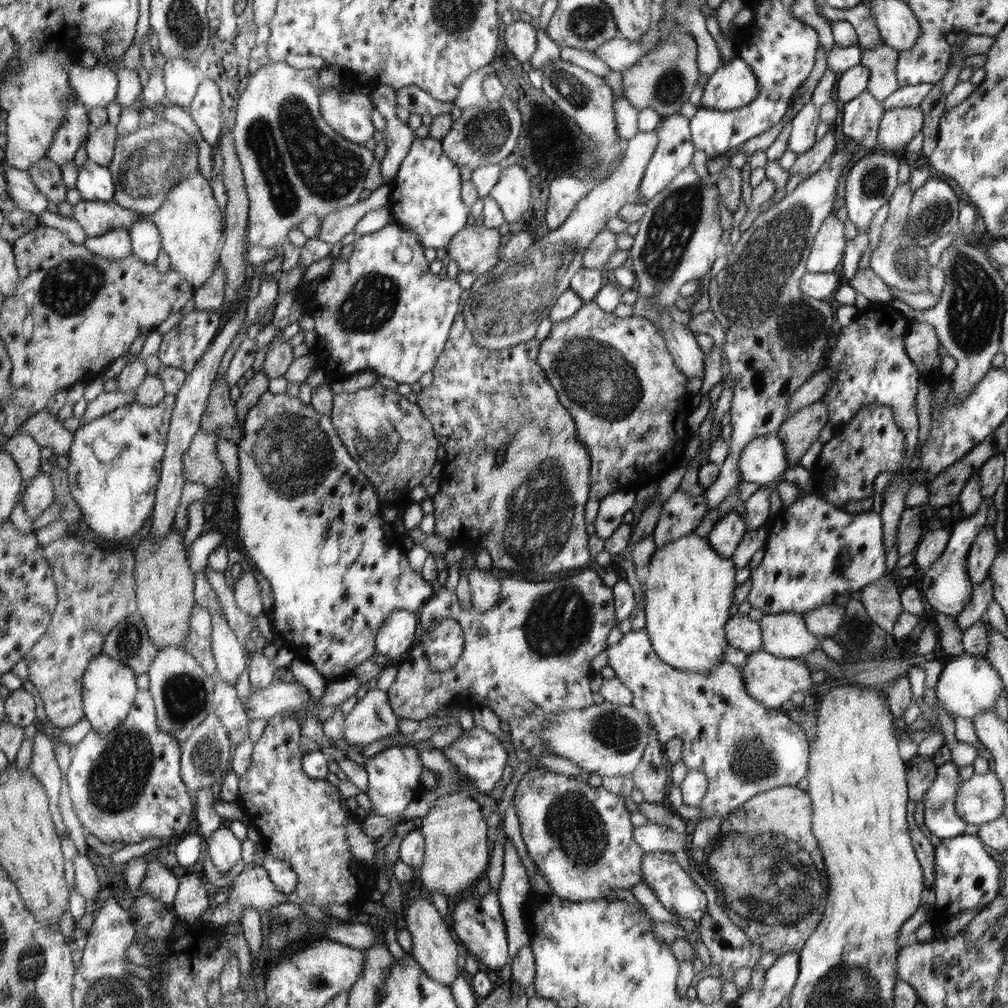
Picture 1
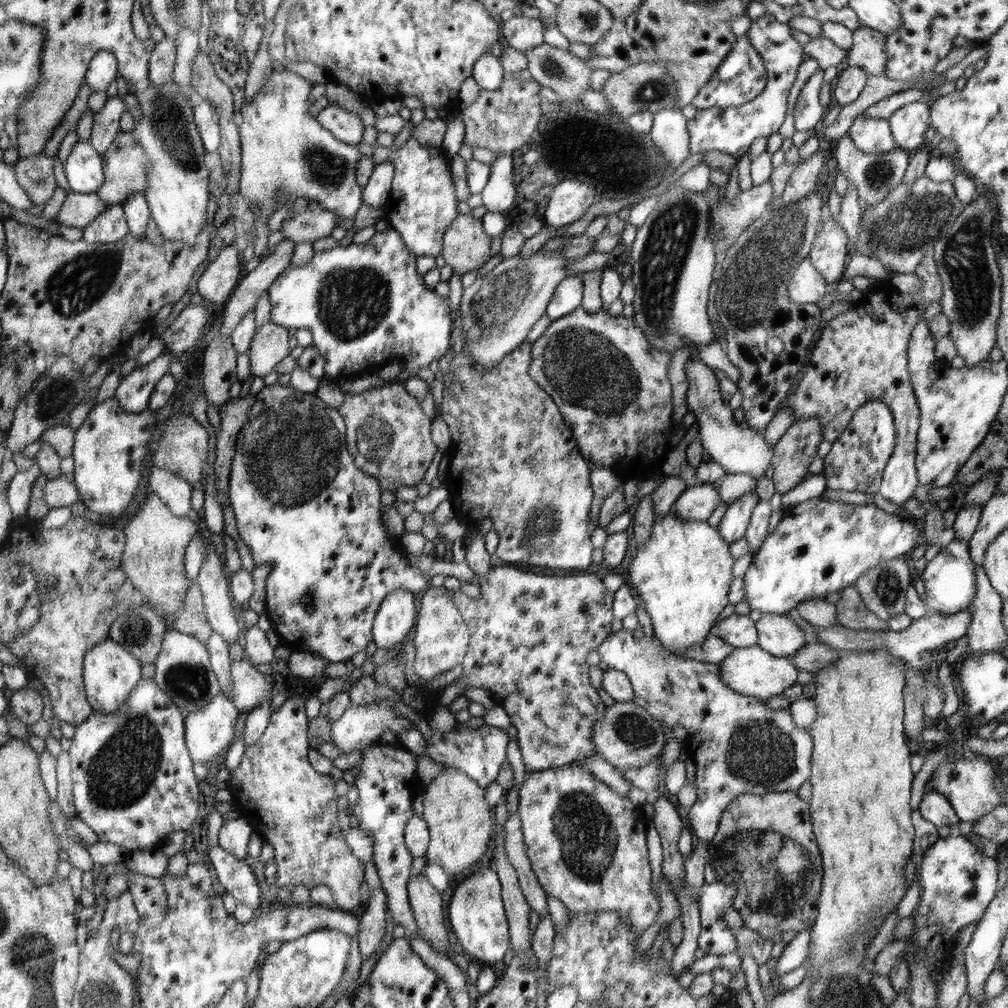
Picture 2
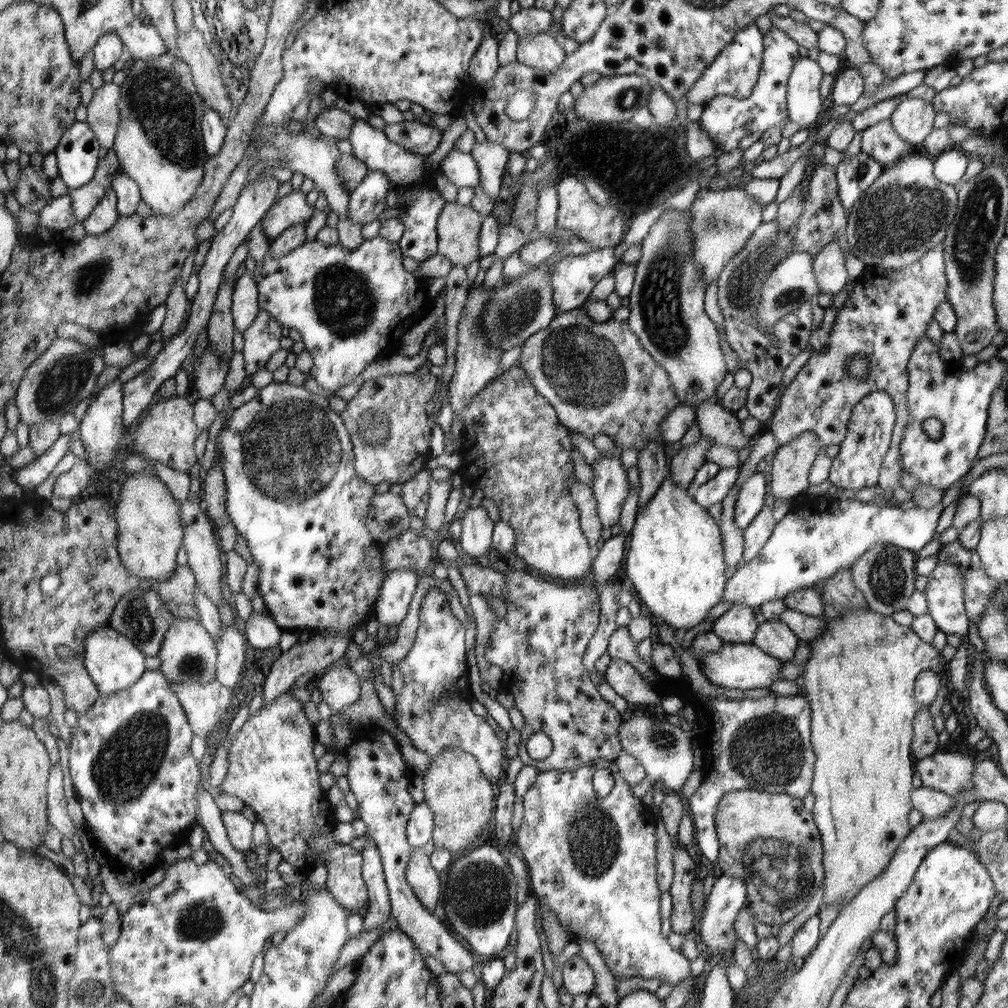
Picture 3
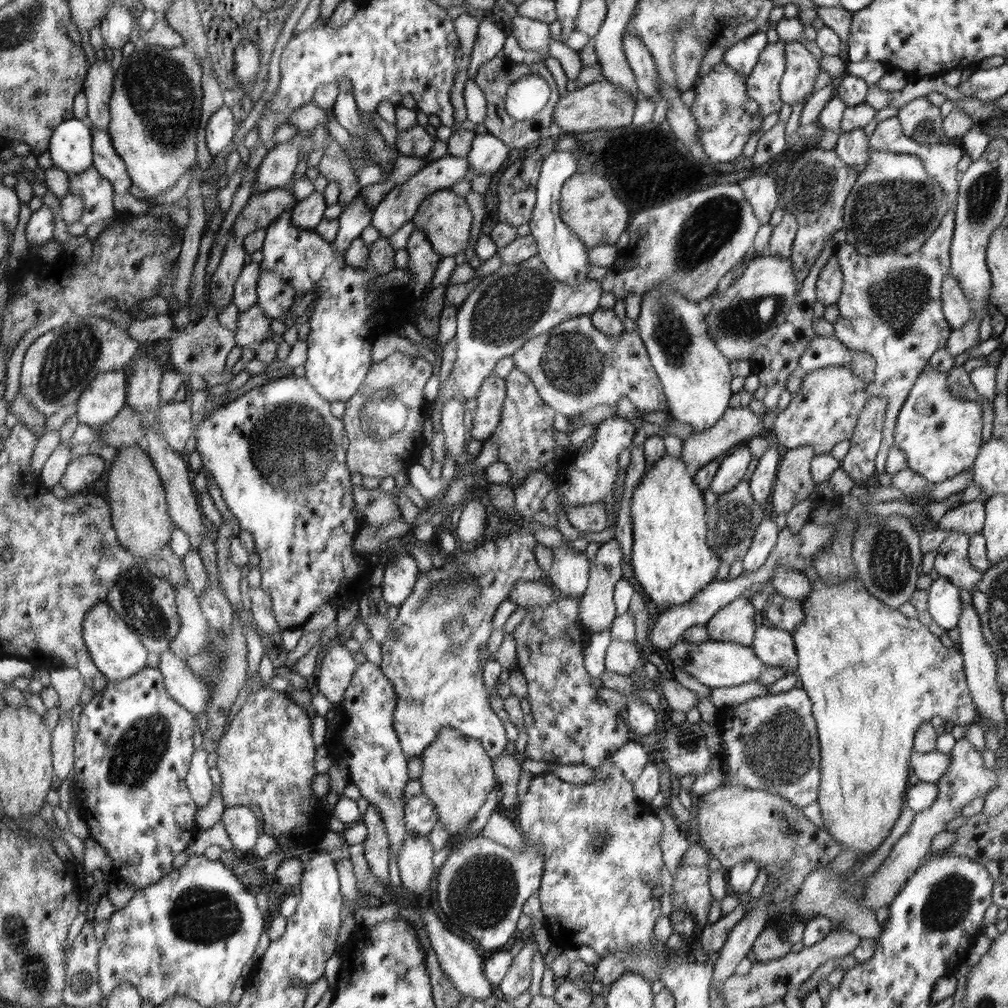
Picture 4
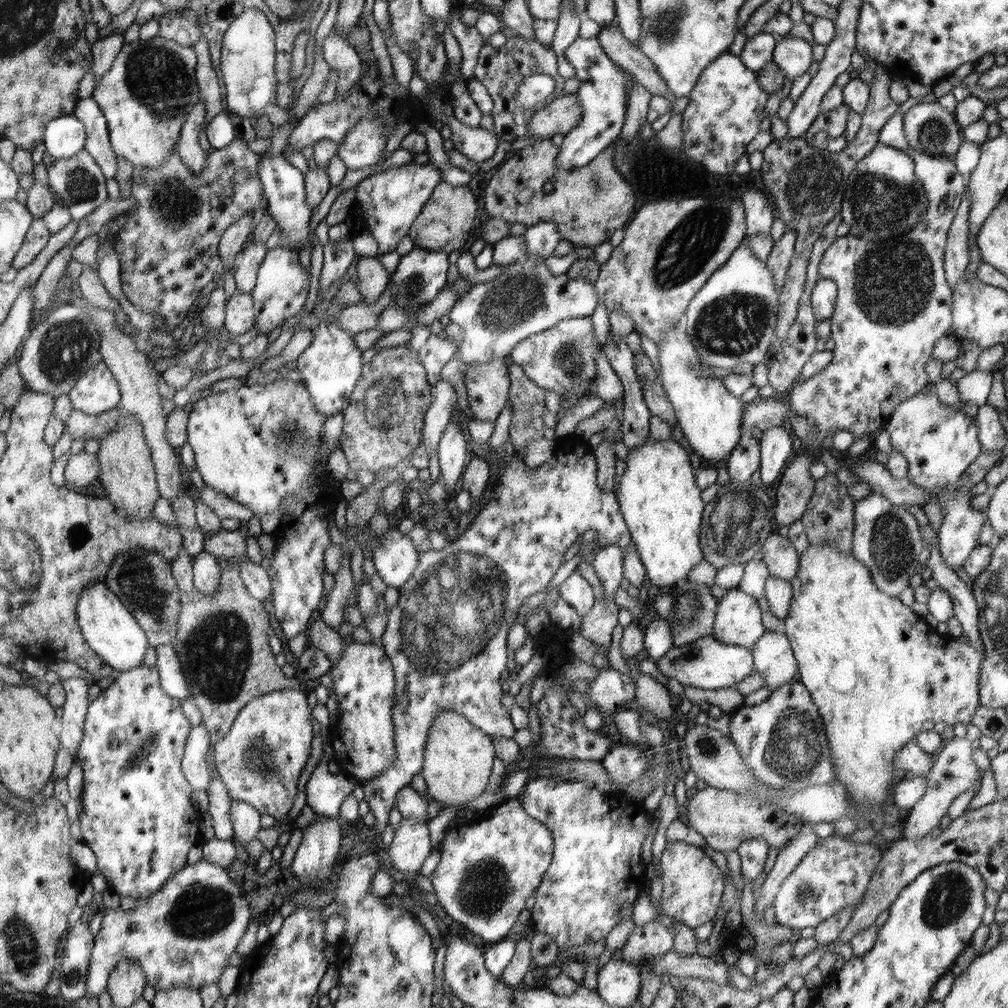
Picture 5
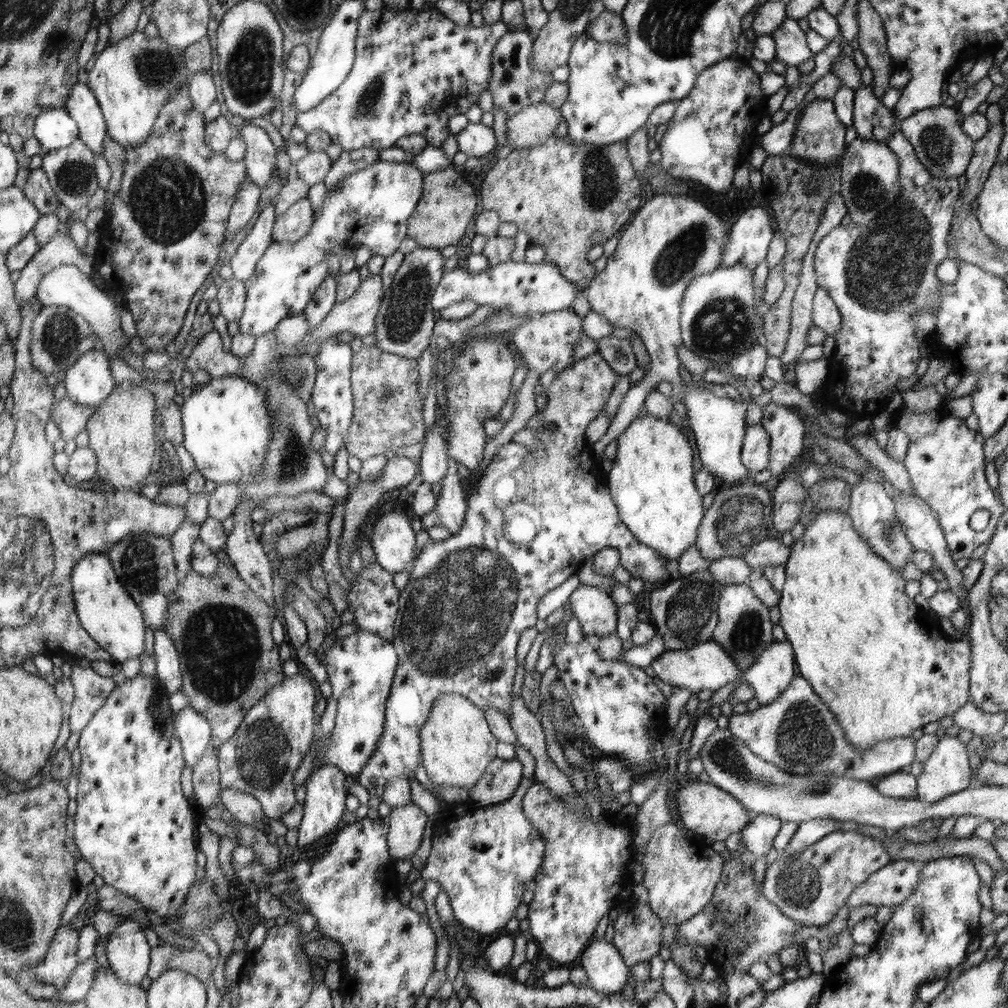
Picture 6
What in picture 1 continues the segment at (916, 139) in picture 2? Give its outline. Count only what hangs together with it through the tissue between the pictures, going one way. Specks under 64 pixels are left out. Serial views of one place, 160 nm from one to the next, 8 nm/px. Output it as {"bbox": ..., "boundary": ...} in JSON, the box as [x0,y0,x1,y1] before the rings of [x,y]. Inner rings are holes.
{"bbox":[878,107,924,154],"boundary":[[[920,107],[885,110],[879,122],[878,150],[901,154],[910,140],[922,130],[924,120]]]}

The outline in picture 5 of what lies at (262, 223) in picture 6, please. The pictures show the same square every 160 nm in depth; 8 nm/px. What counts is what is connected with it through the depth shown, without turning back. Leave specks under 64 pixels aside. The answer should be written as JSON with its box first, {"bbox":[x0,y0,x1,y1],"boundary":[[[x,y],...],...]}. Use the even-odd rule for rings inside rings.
{"bbox":[232,241,267,293],"boundary":[[[252,241],[239,255],[232,274],[236,281],[236,290],[239,290],[240,293],[252,293],[252,289],[256,285],[258,270],[267,252],[266,246],[262,241],[258,243]]]}

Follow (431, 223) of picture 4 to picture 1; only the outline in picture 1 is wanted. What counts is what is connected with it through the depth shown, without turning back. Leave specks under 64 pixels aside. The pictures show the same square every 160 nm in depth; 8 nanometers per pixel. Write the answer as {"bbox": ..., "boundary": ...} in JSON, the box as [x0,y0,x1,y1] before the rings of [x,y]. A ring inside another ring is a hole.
{"bbox":[444,224,500,276],"boundary":[[[467,224],[452,238],[444,253],[455,260],[460,271],[477,276],[493,270],[500,262],[500,232],[484,225]]]}

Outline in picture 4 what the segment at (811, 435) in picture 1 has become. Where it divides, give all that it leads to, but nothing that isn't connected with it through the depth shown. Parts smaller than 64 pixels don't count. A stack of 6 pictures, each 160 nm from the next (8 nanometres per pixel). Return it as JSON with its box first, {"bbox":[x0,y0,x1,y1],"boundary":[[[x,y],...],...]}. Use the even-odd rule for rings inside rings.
{"bbox":[772,447,815,514],"boundary":[[[812,447],[787,449],[778,463],[772,487],[772,508],[777,514],[788,514],[795,504],[811,496],[815,482],[811,475]]]}

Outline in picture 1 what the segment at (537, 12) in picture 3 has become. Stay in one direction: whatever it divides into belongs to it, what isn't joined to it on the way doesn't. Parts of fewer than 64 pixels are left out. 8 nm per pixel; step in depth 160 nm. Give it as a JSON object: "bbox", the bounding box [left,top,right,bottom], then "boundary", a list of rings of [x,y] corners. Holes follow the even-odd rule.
{"bbox":[505,21,538,62],"boundary":[[[513,21],[505,28],[505,42],[508,50],[518,62],[528,62],[538,48],[538,29],[530,22]]]}

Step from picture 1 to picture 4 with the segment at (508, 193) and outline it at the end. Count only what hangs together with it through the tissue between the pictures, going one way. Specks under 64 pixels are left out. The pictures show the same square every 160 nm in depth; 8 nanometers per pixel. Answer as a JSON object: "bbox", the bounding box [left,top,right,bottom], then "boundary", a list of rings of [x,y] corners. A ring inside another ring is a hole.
{"bbox":[467,132,509,175],"boundary":[[[488,132],[475,133],[467,158],[475,175],[494,175],[508,158],[509,150],[509,146],[498,137]]]}

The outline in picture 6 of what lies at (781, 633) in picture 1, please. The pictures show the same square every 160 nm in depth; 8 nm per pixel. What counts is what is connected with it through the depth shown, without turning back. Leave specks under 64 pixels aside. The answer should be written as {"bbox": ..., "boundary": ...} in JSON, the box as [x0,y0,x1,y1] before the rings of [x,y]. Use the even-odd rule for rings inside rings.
{"bbox":[740,640,797,705],"boundary":[[[774,640],[752,666],[741,672],[740,679],[753,686],[758,702],[765,705],[782,694],[797,675],[797,669],[792,645],[788,641]]]}

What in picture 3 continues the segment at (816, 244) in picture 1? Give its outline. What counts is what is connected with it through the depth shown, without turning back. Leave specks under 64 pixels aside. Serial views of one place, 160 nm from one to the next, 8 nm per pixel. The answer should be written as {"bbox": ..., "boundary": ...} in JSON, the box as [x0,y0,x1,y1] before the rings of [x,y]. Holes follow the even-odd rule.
{"bbox":[813,241,851,296],"boundary":[[[836,241],[822,248],[822,252],[813,258],[814,278],[821,293],[836,296],[851,280],[846,270],[845,255],[845,250]]]}

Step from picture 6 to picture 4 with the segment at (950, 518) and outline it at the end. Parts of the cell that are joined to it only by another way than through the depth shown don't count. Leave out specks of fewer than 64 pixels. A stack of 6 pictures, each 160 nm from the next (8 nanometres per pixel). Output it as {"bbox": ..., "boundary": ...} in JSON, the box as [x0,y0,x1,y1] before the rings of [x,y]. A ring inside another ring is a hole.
{"bbox":[893,366,984,592],"boundary":[[[927,366],[918,376],[918,382],[910,389],[896,419],[893,446],[906,454],[910,470],[922,475],[931,484],[944,482],[966,469],[971,469],[982,443],[983,406],[978,401],[956,398],[948,388],[948,373],[938,372]],[[948,531],[944,542],[936,549],[934,567],[940,577],[947,578],[959,590],[973,592],[984,572],[977,569],[969,559],[969,534]]]}

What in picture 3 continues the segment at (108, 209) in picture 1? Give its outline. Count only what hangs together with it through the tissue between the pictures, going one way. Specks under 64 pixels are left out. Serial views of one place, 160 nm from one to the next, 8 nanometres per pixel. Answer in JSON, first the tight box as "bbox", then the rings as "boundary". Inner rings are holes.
{"bbox":[38,195,78,232],"boundary":[[[70,195],[51,198],[38,214],[39,226],[59,232],[74,226],[78,220],[74,212],[73,198]]]}

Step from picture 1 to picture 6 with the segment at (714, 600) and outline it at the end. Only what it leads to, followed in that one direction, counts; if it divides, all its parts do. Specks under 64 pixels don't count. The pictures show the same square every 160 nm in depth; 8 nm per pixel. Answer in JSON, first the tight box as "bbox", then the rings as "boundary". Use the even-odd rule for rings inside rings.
{"bbox":[607,414,705,560],"boundary":[[[640,414],[618,438],[618,449],[610,473],[607,487],[618,508],[620,520],[648,548],[655,550],[666,560],[678,560],[697,539],[698,527],[705,510],[702,495],[694,482],[692,467],[693,441],[685,429],[680,429],[670,420],[662,420],[650,414]]]}

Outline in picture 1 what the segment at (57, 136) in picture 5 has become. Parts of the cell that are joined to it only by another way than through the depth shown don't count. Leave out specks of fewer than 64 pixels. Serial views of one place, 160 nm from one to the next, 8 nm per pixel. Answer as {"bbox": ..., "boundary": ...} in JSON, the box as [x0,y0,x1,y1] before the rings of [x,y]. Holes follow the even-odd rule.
{"bbox":[76,159,115,202],"boundary":[[[90,159],[78,168],[76,189],[83,199],[89,201],[112,202],[115,198],[114,179],[111,170]]]}

